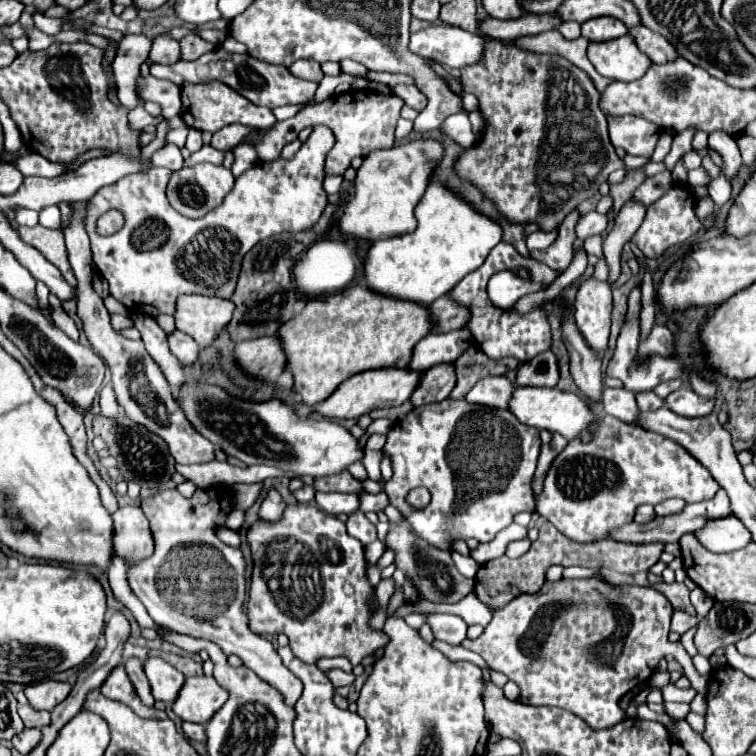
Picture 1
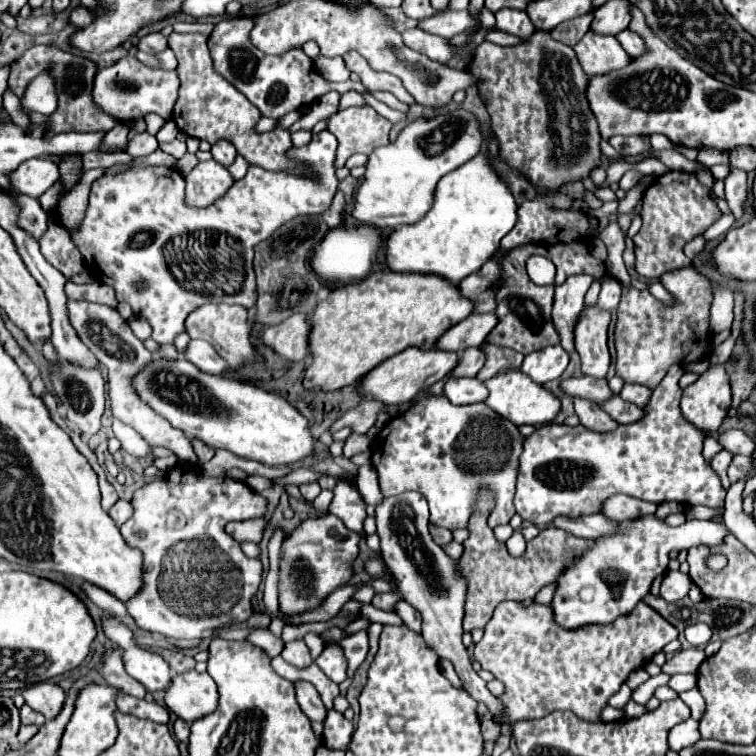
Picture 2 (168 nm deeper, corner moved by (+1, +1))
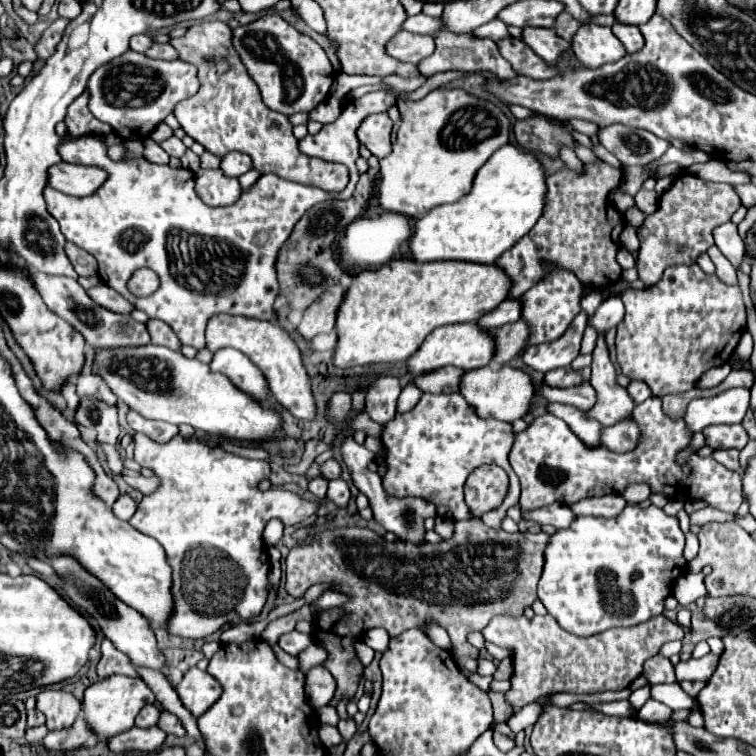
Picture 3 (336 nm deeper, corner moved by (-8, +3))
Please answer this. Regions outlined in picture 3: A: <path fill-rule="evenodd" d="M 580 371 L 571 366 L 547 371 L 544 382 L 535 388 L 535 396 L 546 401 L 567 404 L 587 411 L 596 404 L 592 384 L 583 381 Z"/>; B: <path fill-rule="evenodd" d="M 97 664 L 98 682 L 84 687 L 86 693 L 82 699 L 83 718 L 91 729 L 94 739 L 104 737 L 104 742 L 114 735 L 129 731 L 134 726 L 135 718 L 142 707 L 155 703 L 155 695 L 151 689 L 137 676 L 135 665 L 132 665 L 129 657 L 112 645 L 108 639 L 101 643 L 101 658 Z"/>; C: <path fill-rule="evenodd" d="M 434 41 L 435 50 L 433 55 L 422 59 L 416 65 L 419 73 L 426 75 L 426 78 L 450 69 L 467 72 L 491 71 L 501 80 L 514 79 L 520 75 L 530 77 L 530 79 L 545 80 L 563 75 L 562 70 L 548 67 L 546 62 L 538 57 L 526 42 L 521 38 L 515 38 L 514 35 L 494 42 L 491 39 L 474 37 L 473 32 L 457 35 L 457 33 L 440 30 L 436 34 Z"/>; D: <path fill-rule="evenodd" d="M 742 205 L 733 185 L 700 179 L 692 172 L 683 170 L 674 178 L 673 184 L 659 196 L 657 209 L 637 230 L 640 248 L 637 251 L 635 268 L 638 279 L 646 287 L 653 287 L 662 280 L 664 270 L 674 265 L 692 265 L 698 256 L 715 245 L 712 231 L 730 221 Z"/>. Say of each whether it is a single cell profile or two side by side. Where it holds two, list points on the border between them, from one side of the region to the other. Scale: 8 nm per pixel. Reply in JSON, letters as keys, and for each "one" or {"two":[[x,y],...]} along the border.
{"A":{"two":[[582,382],[566,387],[551,386],[545,382],[543,383]]},"B":{"two":[[136,676],[132,677],[126,674],[114,673],[99,679]]},"C":{"two":[[497,42],[499,54],[519,75]]},"D":"one"}

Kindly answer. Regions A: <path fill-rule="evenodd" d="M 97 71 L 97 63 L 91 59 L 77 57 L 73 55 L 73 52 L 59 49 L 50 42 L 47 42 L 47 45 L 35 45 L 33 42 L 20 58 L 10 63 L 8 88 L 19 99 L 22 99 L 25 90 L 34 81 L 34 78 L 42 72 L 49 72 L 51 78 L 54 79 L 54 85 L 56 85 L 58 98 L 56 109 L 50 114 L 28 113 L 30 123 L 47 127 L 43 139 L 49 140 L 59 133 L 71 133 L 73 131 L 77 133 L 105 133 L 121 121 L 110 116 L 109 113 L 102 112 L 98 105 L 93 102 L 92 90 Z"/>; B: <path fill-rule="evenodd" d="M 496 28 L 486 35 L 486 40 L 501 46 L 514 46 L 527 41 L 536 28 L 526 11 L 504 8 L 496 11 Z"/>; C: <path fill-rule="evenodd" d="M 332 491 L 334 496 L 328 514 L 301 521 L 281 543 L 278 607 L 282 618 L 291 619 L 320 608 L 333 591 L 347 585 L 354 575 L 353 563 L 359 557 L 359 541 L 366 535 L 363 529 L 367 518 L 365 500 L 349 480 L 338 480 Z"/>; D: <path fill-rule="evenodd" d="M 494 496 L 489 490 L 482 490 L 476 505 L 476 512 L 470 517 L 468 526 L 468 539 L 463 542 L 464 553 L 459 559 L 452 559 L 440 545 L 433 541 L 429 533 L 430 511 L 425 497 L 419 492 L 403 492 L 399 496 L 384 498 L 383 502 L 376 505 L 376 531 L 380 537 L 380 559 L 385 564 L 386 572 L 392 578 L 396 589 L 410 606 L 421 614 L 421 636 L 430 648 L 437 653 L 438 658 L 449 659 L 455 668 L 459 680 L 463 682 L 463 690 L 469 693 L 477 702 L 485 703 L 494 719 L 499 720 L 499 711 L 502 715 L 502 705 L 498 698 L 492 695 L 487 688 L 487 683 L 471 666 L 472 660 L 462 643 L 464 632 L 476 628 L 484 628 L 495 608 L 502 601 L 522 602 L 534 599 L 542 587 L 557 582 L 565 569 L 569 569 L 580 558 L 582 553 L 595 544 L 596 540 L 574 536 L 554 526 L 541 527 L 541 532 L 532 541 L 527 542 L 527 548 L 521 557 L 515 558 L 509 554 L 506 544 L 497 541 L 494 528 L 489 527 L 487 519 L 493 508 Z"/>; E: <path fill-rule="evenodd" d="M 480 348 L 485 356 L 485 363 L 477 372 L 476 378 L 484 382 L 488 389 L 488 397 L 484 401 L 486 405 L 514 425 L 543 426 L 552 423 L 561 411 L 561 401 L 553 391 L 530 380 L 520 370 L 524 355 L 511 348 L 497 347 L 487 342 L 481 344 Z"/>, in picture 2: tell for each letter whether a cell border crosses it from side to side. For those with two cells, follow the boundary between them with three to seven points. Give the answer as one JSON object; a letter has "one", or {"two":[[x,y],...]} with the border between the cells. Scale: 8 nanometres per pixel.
{"A":"one","B":{"two":[[497,28],[517,36],[522,41]]},"C":{"two":[[328,514],[334,514],[360,537]]},"D":{"two":[[458,559],[457,568],[467,582],[461,622],[464,631]]},"E":{"two":[[519,370],[504,369],[490,376],[484,382]]}}

